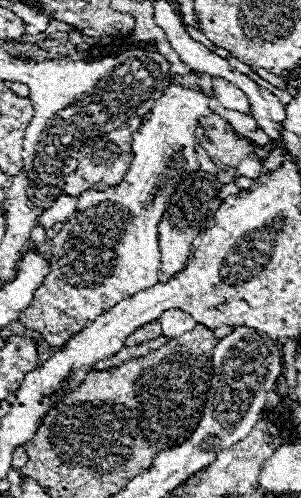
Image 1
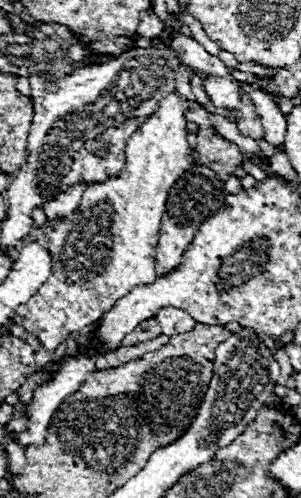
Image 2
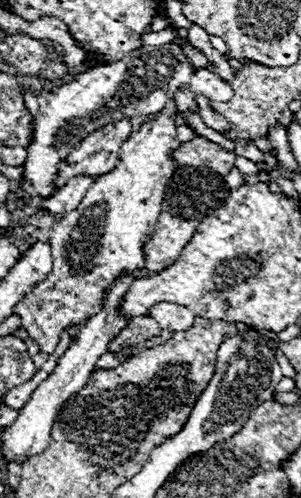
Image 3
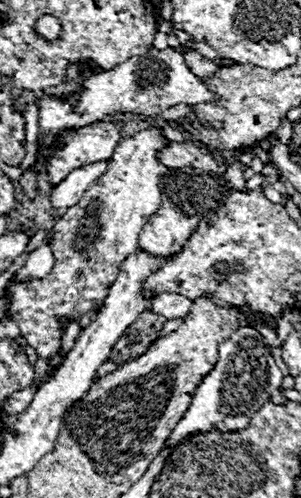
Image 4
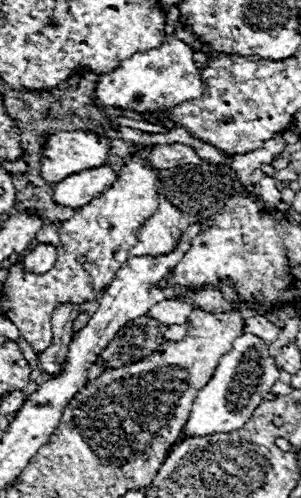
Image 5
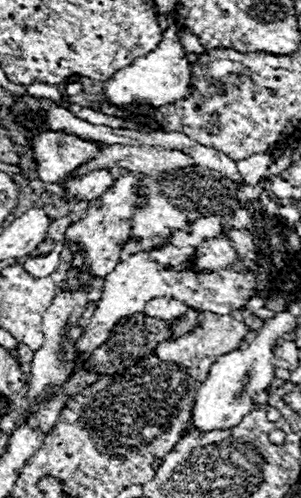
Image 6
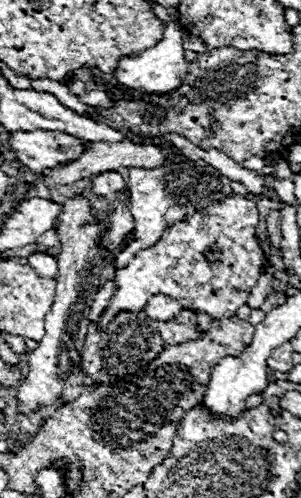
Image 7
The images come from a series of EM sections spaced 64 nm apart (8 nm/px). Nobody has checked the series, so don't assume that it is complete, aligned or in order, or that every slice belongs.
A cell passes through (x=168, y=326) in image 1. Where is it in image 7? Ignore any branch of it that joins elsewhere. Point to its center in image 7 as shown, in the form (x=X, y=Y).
(x=160, y=308)

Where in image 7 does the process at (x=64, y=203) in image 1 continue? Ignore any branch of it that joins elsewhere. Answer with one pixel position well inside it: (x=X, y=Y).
(x=107, y=183)

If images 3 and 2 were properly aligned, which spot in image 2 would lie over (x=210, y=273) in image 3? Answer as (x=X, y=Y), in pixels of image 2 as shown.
(x=209, y=274)

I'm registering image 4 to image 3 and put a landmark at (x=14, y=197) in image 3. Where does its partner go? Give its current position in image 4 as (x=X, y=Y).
(x=14, y=200)

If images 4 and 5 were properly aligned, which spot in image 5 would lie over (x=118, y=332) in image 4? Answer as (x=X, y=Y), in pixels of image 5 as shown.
(x=116, y=331)

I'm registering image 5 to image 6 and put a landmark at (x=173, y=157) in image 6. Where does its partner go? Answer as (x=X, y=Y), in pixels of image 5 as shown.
(x=171, y=154)

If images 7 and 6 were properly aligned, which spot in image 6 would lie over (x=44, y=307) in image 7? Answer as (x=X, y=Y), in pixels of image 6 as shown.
(x=40, y=310)

